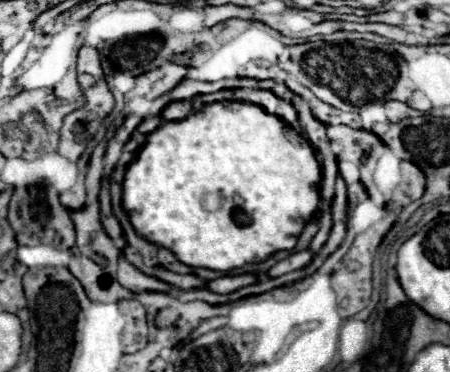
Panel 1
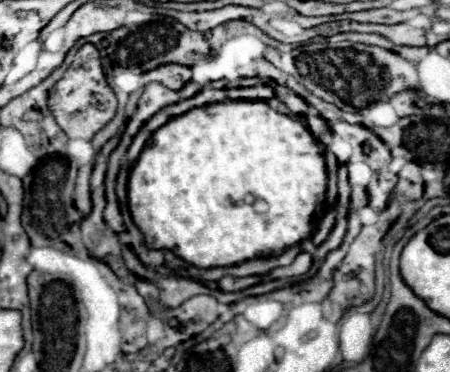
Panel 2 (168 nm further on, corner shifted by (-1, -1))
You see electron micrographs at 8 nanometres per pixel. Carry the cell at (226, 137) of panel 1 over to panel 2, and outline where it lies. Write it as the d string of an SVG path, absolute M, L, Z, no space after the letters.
M224 101L224 103L212 103L204 107L196 107L180 117L172 117L166 125L162 125L146 143L142 149L136 165L130 171L128 179L128 207L132 213L134 223L144 235L144 241L150 249L170 249L174 255L184 259L186 263L192 263L196 267L232 267L240 265L248 259L256 257L270 257L280 255L284 249L308 239L318 223L320 217L320 205L324 203L326 195L326 167L324 157L320 153L318 141L312 137L312 133L298 121L290 119L288 115L282 115L274 111L266 101Z

